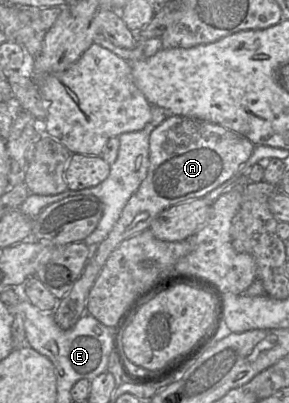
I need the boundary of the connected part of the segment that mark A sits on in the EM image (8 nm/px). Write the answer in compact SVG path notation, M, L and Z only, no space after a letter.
M177 115L168 116L150 135L146 178L128 200L106 238L91 249L91 256L72 289L58 301L53 311L56 324L62 330L69 330L86 312L92 285L109 255L122 241L148 229L153 219L163 210L202 198L227 182L246 163L254 147L246 138L219 125Z

